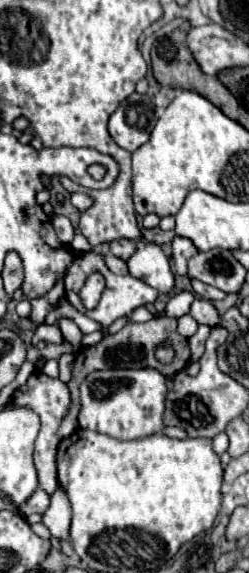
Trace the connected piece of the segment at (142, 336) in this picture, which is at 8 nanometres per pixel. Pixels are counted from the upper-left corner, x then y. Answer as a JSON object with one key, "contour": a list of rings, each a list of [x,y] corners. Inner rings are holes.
{"contour":[[[153,318],[149,322],[143,324],[127,324],[123,330],[119,330],[117,334],[111,334],[107,338],[103,338],[99,344],[91,346],[91,348],[81,348],[75,356],[75,364],[73,364],[73,378],[69,380],[69,390],[71,390],[71,408],[69,414],[63,418],[61,428],[59,428],[59,438],[67,438],[77,430],[77,414],[81,410],[81,400],[79,400],[79,384],[85,380],[85,376],[89,376],[95,370],[105,370],[105,368],[155,368],[159,372],[163,372],[165,376],[173,376],[175,372],[183,370],[183,366],[189,362],[189,344],[187,338],[183,338],[177,332],[177,318]],[[159,342],[171,342],[173,350],[175,350],[175,358],[171,364],[163,364],[155,358],[155,350],[159,346]]]}

